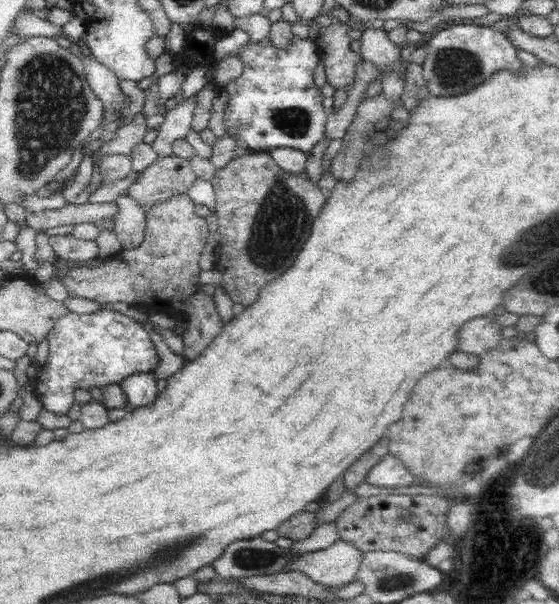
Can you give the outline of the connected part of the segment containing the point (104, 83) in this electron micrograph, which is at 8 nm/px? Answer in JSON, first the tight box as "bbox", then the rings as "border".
{"bbox":[83,53,129,145],"border":[[[88,53],[83,54],[83,59],[90,87],[92,87],[95,96],[102,102],[102,131],[100,131],[99,138],[103,145],[108,144],[126,119],[129,97],[122,91],[121,79],[116,76],[114,70],[104,67]]]}

